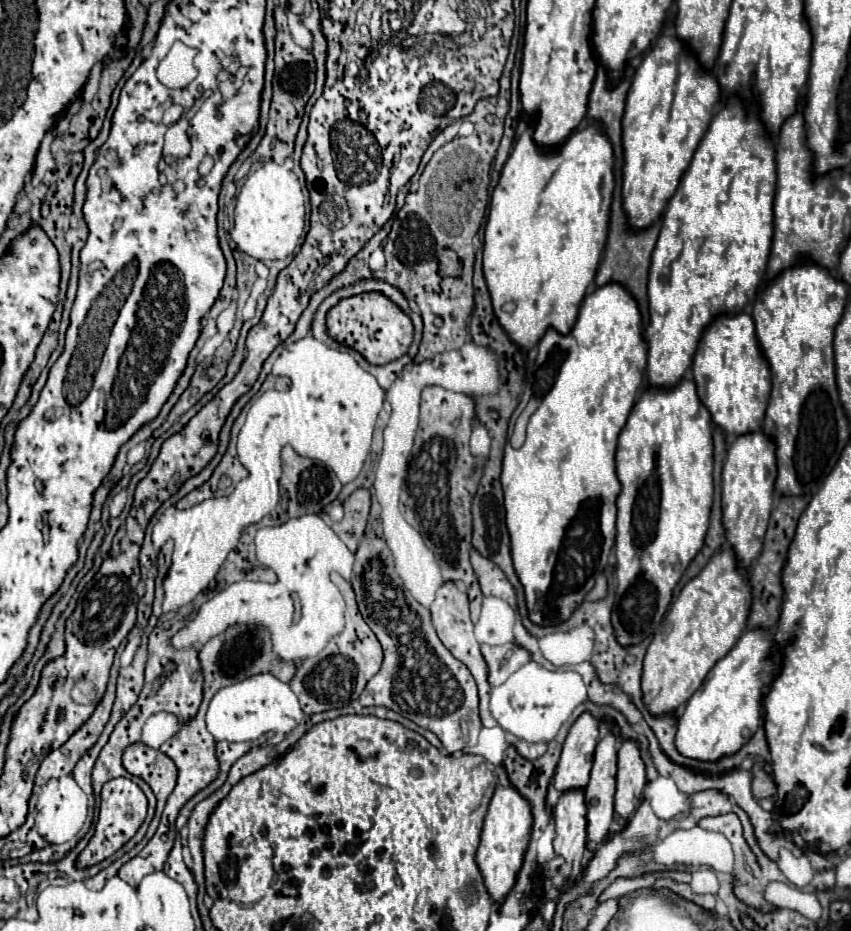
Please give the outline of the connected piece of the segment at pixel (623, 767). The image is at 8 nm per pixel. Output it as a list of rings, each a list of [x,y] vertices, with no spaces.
[[[633,739],[621,741],[619,747],[619,771],[617,771],[617,793],[615,793],[615,811],[629,819],[635,811],[643,787],[647,783],[645,763],[641,759],[639,743]]]

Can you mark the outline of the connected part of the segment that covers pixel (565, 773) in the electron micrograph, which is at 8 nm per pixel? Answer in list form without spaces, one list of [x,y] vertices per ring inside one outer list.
[[[587,711],[581,713],[565,739],[563,753],[555,769],[553,785],[557,791],[563,793],[567,789],[577,789],[587,785],[589,771],[593,765],[597,735],[599,735],[599,719],[595,719]]]

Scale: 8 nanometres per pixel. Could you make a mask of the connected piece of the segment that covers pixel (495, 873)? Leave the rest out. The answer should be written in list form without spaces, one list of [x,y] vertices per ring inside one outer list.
[[[499,785],[489,803],[489,811],[485,815],[485,823],[481,831],[481,845],[477,849],[477,865],[485,879],[485,887],[495,903],[501,903],[515,885],[517,873],[523,863],[523,853],[529,845],[531,827],[533,827],[533,813],[529,799],[523,797],[511,785],[507,787]]]

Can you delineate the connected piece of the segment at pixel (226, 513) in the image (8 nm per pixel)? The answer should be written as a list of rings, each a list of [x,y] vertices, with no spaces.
[[[241,479],[235,491],[223,499],[207,499],[179,515],[179,523],[173,531],[175,551],[173,563],[165,577],[165,601],[163,611],[179,609],[191,603],[217,575],[225,557],[235,549],[243,527],[257,523],[279,501],[279,479]]]

